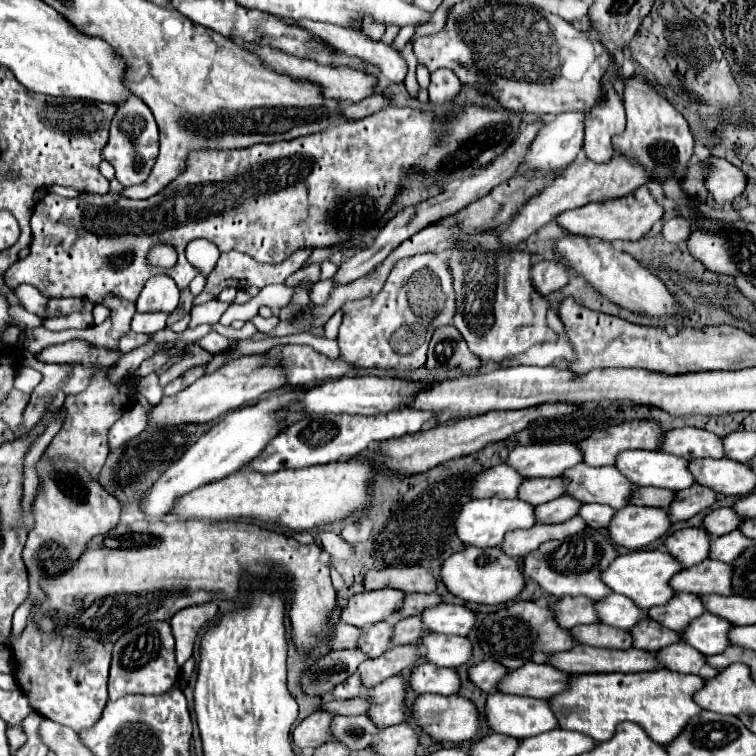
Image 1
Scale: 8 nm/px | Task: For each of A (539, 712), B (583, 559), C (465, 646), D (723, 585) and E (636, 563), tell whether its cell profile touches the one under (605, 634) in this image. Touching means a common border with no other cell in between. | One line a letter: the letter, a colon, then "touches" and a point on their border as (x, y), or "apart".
A: apart
B: apart
C: apart
D: apart
E: apart

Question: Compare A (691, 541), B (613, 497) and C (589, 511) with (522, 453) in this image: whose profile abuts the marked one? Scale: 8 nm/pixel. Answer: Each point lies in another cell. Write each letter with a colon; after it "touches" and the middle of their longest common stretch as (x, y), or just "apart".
A: apart
B: touches (572, 467)
C: apart

